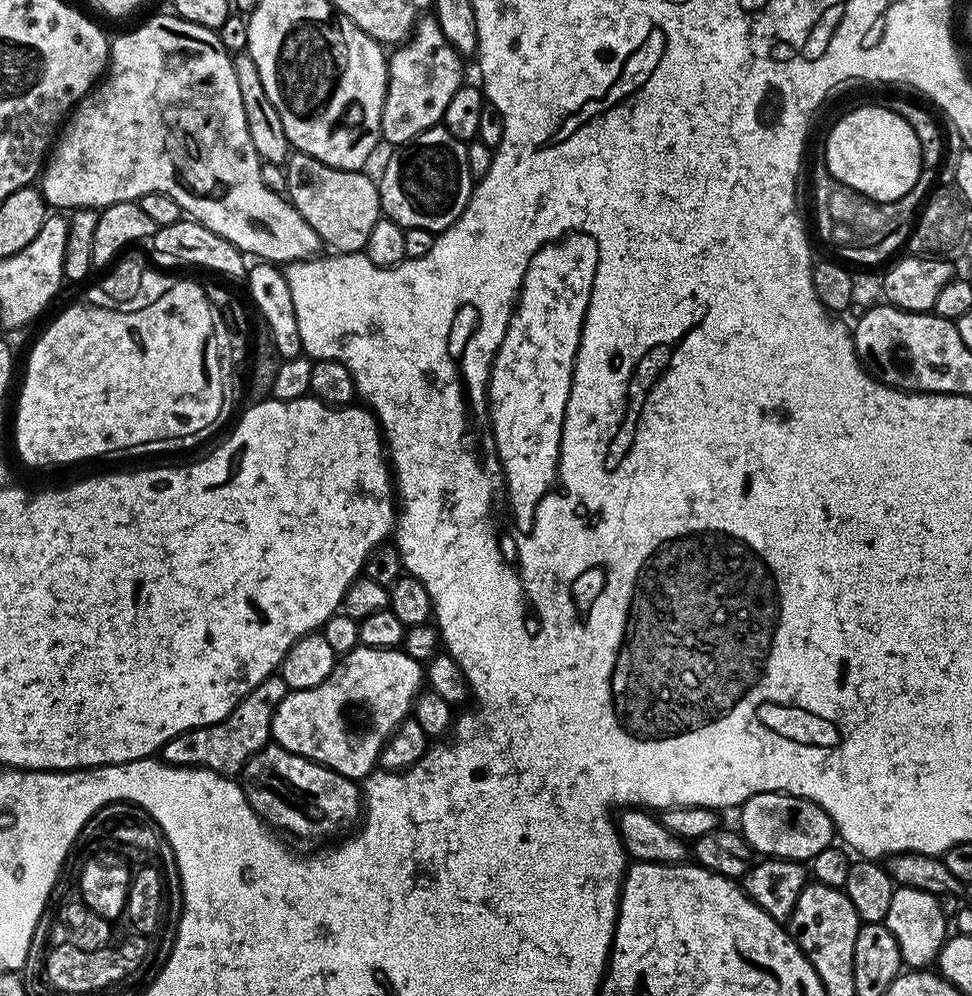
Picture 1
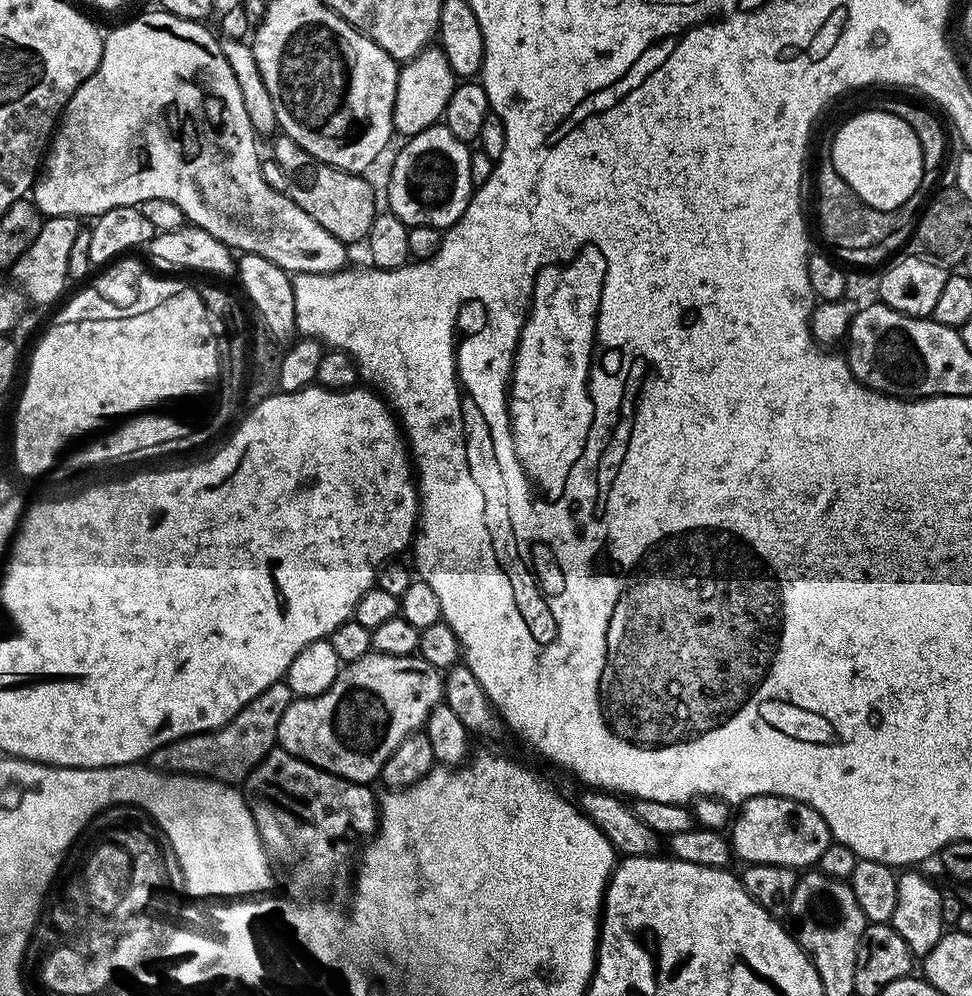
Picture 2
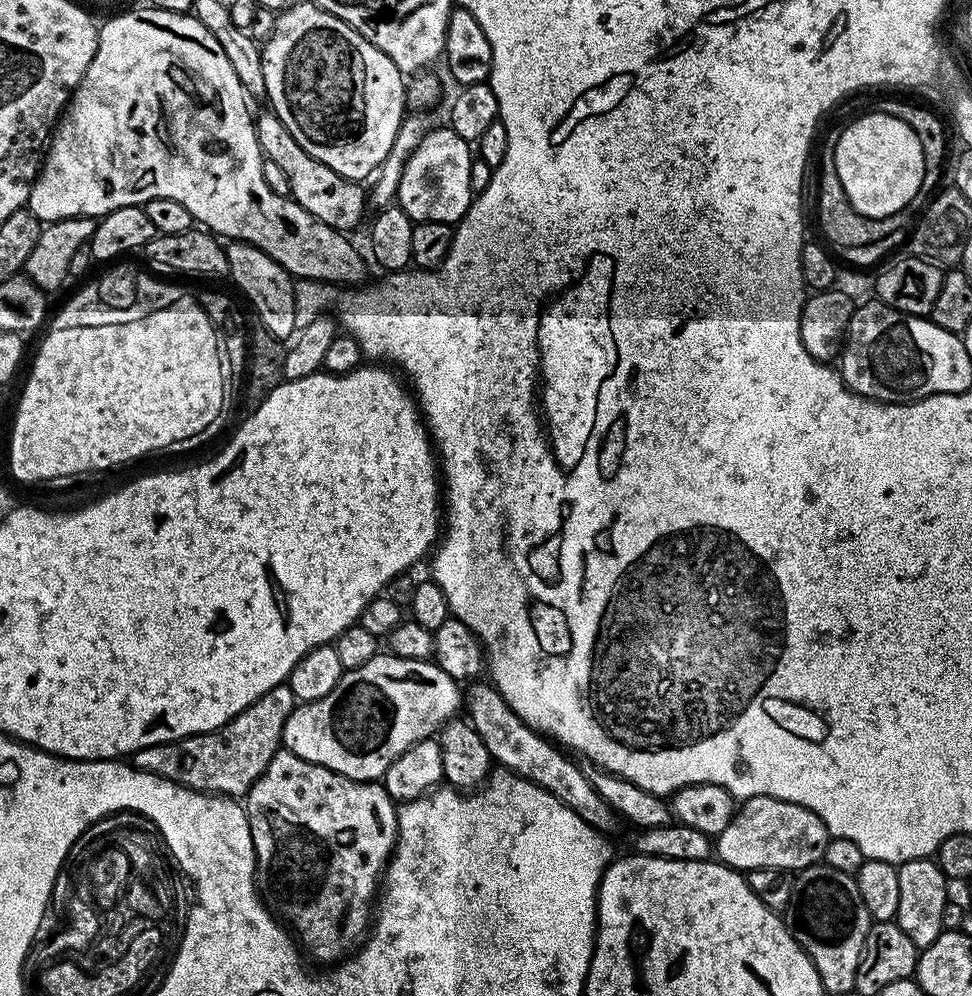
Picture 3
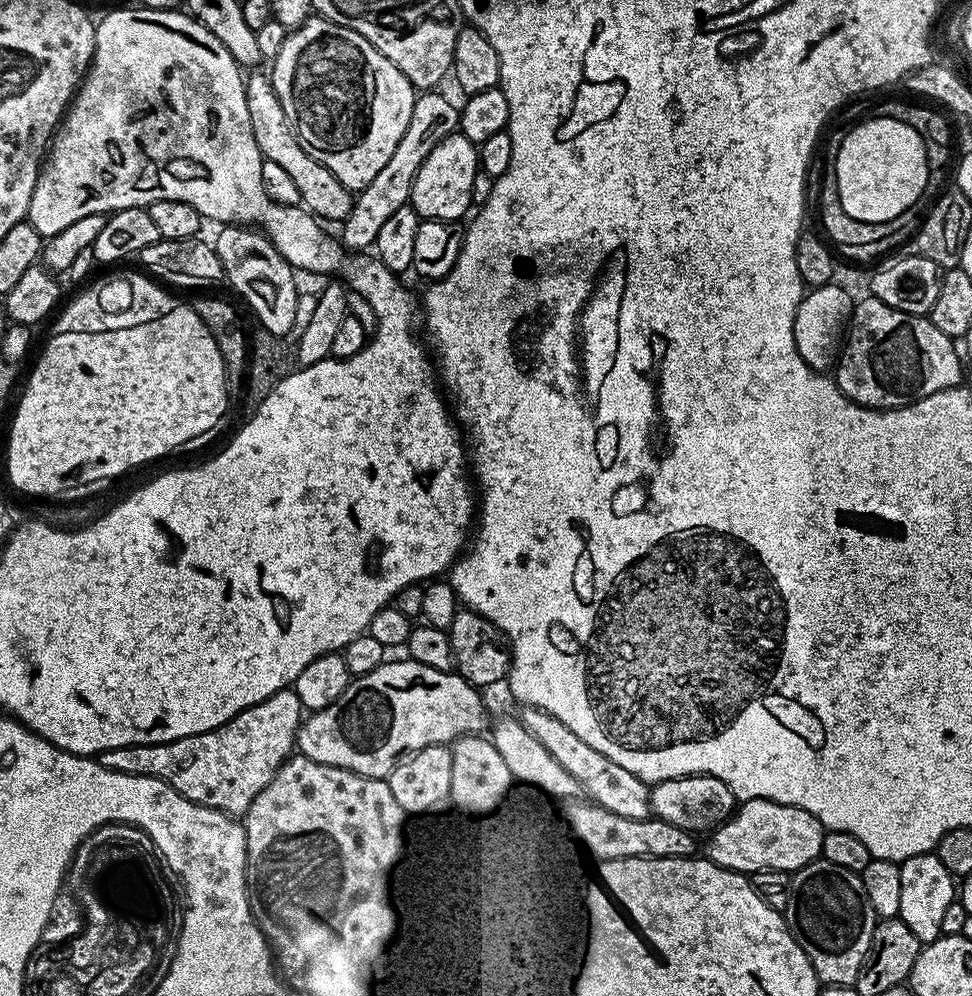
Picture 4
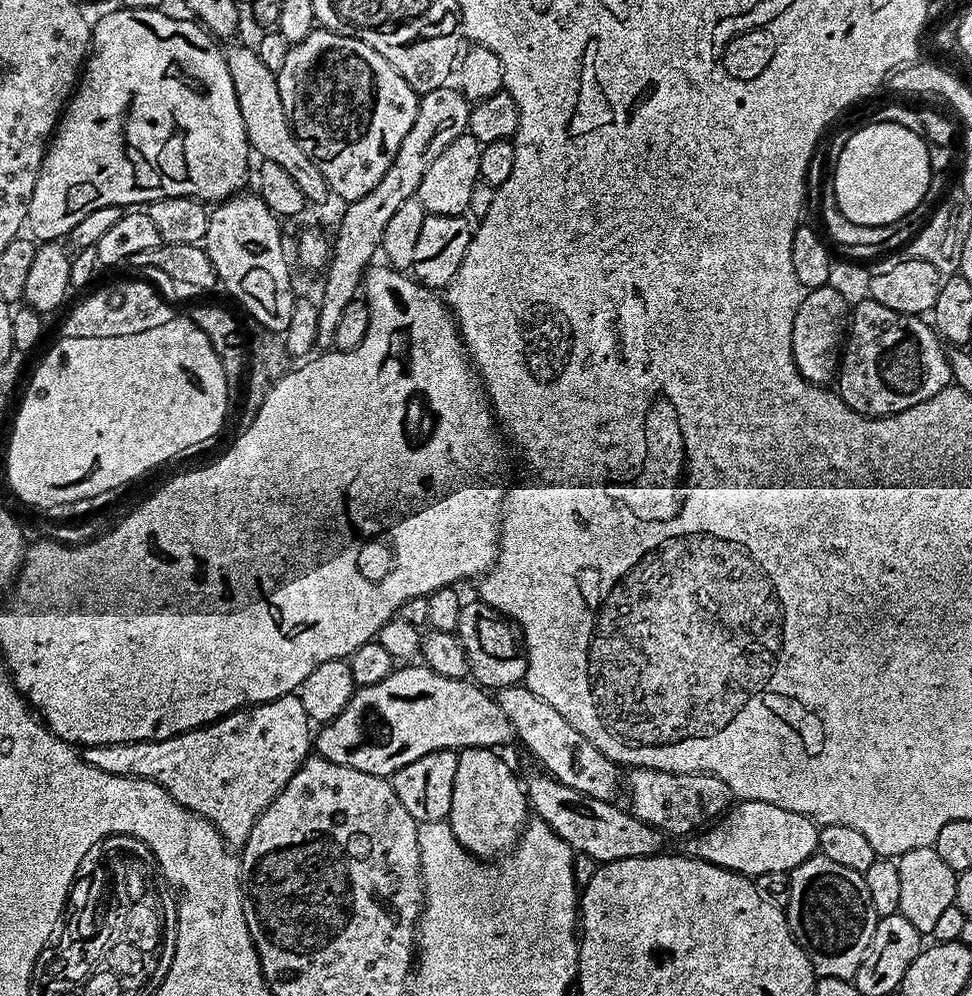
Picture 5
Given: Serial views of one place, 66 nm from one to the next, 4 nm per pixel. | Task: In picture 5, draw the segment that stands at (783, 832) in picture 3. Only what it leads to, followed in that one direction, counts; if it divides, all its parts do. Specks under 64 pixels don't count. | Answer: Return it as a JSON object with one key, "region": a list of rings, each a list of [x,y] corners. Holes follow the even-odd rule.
{"region":[[[740,800],[719,822],[699,834],[689,835],[683,841],[683,851],[695,859],[755,878],[771,872],[791,873],[793,868],[817,855],[819,833],[816,821],[794,810],[761,800]]]}

